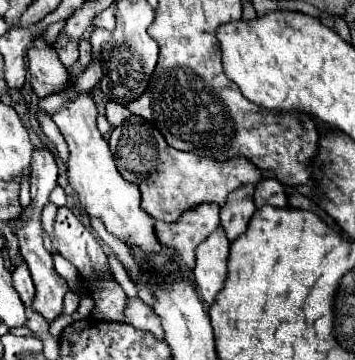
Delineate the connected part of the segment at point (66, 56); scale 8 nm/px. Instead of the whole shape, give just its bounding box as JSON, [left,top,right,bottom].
[53,35,79,67]

